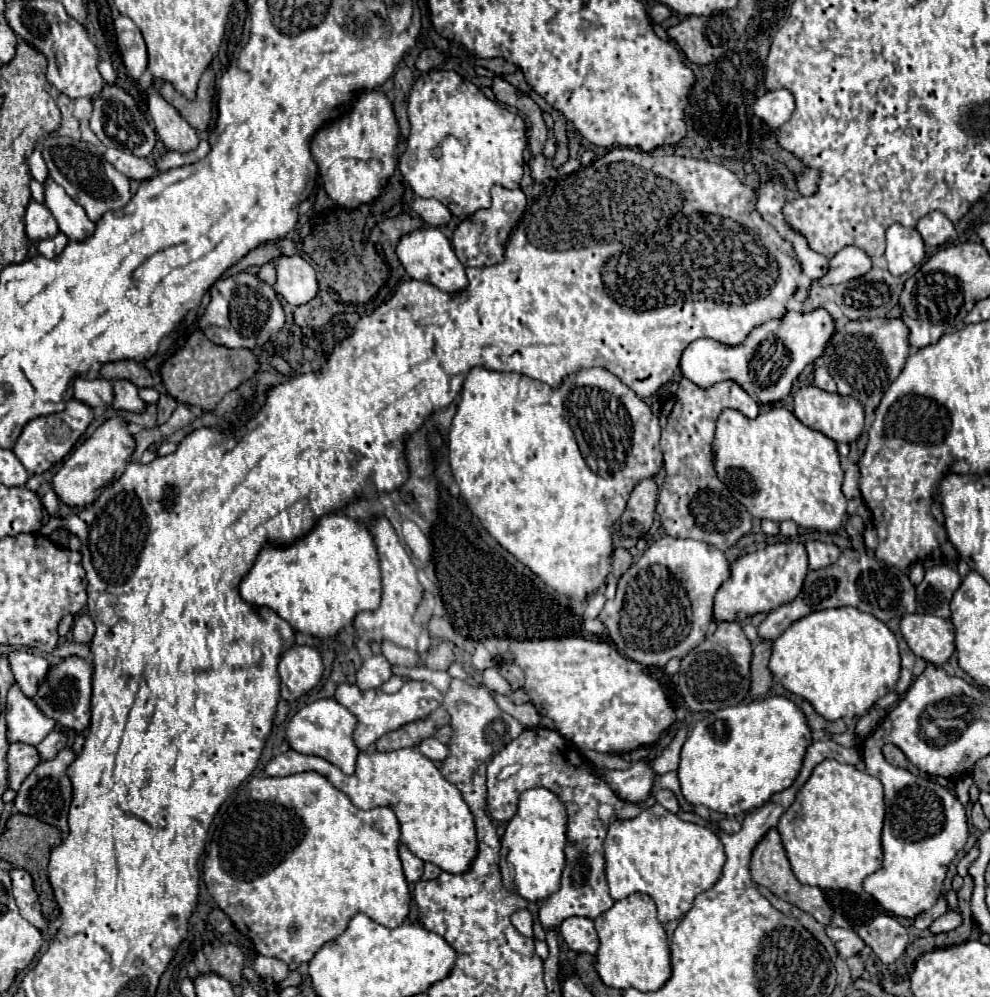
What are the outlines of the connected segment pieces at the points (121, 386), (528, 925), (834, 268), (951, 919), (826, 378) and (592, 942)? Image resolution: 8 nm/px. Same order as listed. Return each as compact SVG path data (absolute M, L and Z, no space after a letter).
M113 380L115 388L115 410L127 410L127 412L145 412L145 402L139 398L137 386L129 380Z
M517 910L517 912L511 916L511 922L513 922L513 926L517 928L517 932L521 932L523 936L533 938L533 916L531 916L529 910Z
M845 246L841 252L837 252L829 260L829 270L821 280L817 280L821 286L829 284L845 284L853 278L859 278L871 270L871 258L857 246Z
M947 910L945 914L941 914L937 920L933 920L933 924L927 928L931 934L941 934L941 932L949 932L955 930L961 924L961 916L955 910Z
M817 366L815 368L815 378L813 378L813 384L825 392L837 392L837 386L835 386L835 380L829 376L829 372L823 368L823 366Z
M571 916L569 920L561 922L559 930L571 950L589 952L589 954L597 952L597 932L589 918Z

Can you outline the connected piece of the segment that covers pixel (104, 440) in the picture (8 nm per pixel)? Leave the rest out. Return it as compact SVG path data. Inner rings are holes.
M111 418L71 450L61 468L53 474L51 486L59 496L59 500L65 502L67 506L91 504L97 498L97 490L105 488L123 474L125 464L129 462L133 450L135 450L135 440L127 432L127 424L121 418Z

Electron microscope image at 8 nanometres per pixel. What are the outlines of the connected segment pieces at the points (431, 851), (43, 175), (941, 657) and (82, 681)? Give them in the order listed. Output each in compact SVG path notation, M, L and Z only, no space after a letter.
M399 748L393 752L373 754L361 752L357 756L357 770L351 776L345 776L337 766L319 756L307 756L295 750L279 754L265 768L267 776L291 776L299 772L317 772L325 776L335 788L345 792L357 808L389 806L401 826L401 844L405 844L423 862L431 862L451 874L469 870L477 854L473 814L457 786L445 780L437 764L425 758L417 748Z
M35 150L35 152L29 156L29 170L31 170L31 176L33 176L37 182L41 182L41 184L45 184L45 180L49 178L45 160L43 160L43 156L41 156L39 150Z
M907 614L901 620L901 634L915 656L943 666L955 652L955 626L951 620L931 614Z
M79 656L63 658L61 662L53 664L47 670L45 680L41 682L39 690L31 700L41 708L41 712L45 712L45 716L53 718L57 726L61 726L63 730L83 732L89 728L89 720L91 720L91 674L93 668L83 658Z

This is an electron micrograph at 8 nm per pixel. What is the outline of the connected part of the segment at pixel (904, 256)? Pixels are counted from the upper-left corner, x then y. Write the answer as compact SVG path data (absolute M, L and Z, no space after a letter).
M893 224L885 232L887 266L893 276L905 274L925 258L925 244L915 228Z

